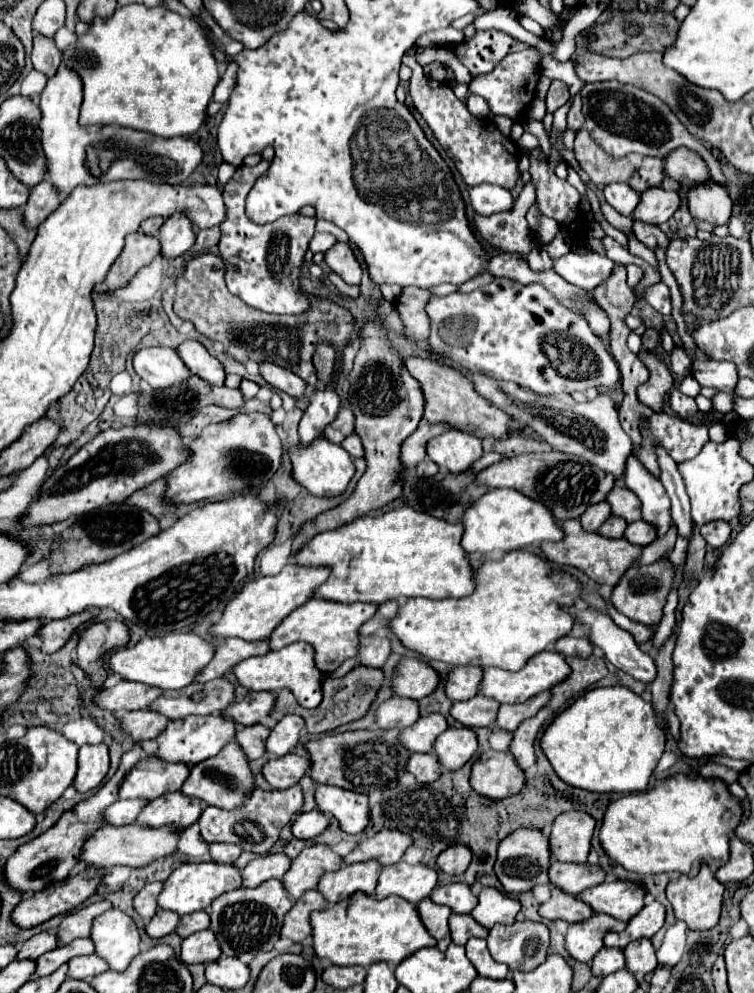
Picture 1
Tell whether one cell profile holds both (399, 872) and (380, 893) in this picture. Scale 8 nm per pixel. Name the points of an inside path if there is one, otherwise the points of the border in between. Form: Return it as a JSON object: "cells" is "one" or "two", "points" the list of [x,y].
{"cells":"one","points":[[391,883]]}

